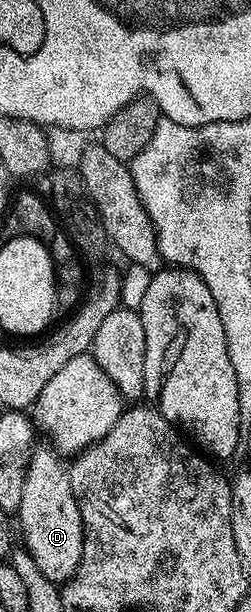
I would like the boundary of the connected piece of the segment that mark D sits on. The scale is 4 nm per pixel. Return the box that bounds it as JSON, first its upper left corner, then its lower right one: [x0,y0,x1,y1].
[18,445,84,584]

